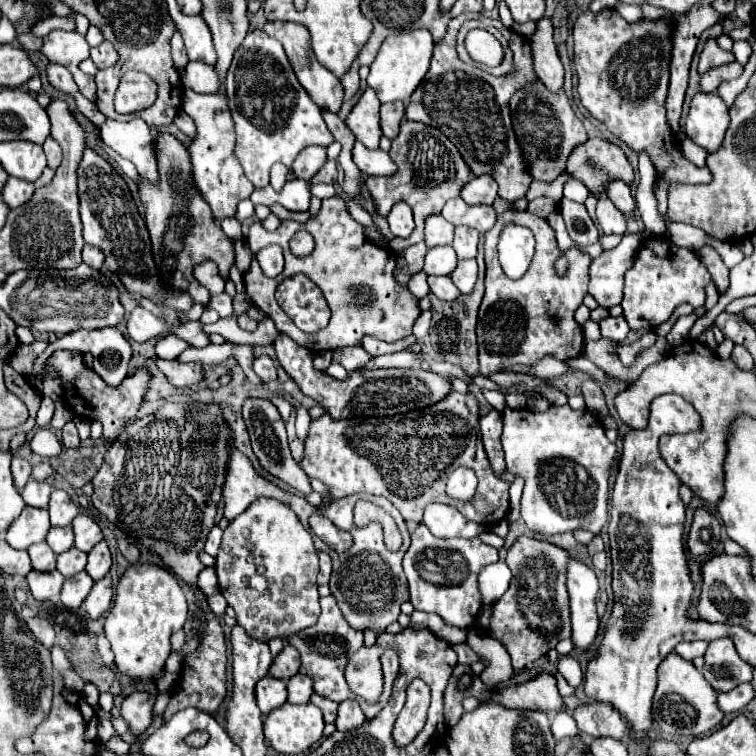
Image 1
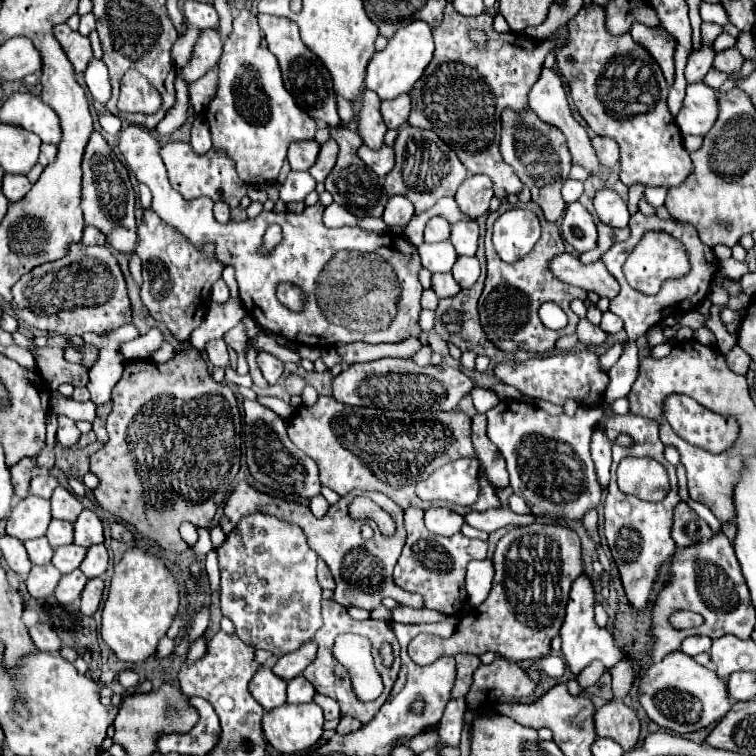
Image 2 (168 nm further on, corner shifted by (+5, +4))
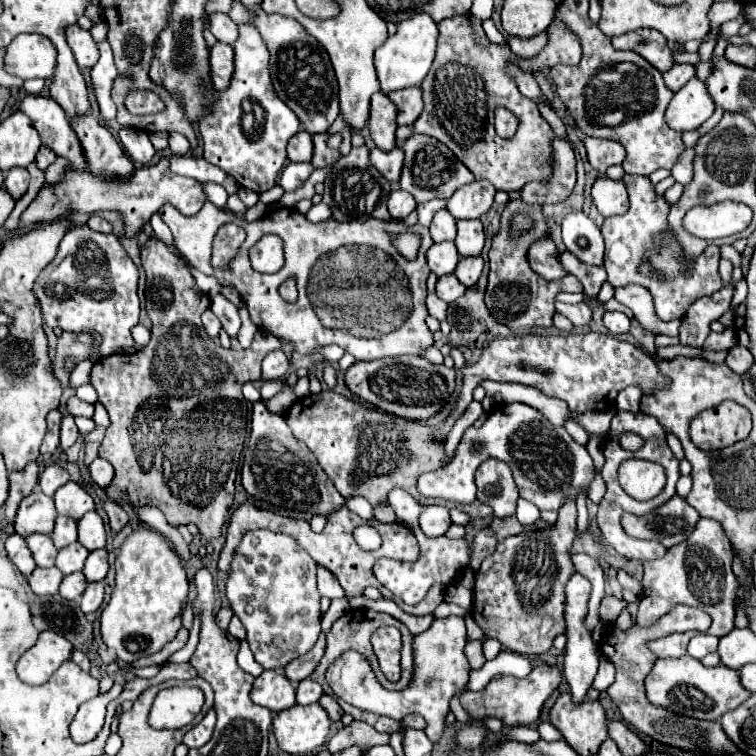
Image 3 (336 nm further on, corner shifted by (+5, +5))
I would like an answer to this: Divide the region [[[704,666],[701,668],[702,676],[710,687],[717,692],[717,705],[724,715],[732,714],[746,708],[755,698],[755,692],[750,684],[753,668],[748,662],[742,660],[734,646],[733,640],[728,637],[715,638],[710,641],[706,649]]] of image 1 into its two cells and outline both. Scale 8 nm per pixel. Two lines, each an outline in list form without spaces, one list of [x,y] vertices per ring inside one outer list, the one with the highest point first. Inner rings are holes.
[[[728,637],[715,638],[706,649],[702,676],[717,693],[730,692],[737,686],[750,683],[753,668],[742,660]]]
[[[750,683],[737,686],[730,692],[717,693],[717,705],[724,715],[732,714],[746,708],[748,704],[755,698],[755,692]]]

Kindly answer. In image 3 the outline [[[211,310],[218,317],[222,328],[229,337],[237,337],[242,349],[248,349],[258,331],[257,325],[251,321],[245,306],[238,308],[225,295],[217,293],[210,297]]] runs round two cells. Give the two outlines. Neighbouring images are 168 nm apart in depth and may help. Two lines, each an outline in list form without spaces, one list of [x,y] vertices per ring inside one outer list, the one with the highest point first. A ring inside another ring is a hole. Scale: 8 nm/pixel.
[[[217,293],[210,297],[211,310],[218,317],[222,328],[226,331],[229,337],[236,337],[241,328],[241,320],[238,314],[238,306],[233,305],[225,295]]]
[[[245,306],[238,308],[238,314],[241,320],[241,328],[236,337],[239,343],[241,343],[240,345],[243,347],[242,349],[248,349],[254,341],[258,327],[251,321]]]

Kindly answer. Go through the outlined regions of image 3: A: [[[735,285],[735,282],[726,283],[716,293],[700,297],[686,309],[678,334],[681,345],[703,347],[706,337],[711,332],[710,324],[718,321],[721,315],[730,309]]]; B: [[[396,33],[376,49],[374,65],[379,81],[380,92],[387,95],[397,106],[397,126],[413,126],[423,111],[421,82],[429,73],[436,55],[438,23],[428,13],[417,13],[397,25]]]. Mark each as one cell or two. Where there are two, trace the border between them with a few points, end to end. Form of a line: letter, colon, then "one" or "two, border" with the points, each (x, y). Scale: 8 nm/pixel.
A: one
B: two, border (419, 86), (398, 88), (387, 95)

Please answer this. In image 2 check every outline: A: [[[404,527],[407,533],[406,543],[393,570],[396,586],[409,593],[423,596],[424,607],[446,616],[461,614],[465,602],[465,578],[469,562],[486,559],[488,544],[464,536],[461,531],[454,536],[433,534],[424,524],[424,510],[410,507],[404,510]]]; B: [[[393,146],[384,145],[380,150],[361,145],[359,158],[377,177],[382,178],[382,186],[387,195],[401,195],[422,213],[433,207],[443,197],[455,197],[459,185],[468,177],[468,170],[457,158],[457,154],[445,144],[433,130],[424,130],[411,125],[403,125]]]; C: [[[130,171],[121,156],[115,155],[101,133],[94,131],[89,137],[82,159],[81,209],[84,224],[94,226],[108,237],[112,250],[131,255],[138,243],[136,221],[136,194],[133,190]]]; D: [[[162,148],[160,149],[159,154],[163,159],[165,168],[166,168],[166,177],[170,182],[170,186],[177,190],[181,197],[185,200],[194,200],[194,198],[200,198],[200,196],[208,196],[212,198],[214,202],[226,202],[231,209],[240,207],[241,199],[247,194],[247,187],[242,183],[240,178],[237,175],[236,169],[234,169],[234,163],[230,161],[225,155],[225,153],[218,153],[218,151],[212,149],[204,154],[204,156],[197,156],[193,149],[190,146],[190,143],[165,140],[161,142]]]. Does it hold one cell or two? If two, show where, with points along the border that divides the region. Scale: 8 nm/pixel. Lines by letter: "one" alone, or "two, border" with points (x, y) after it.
A: one
B: two, border (392, 146), (394, 163), (389, 173), (382, 179)
C: one
D: one

